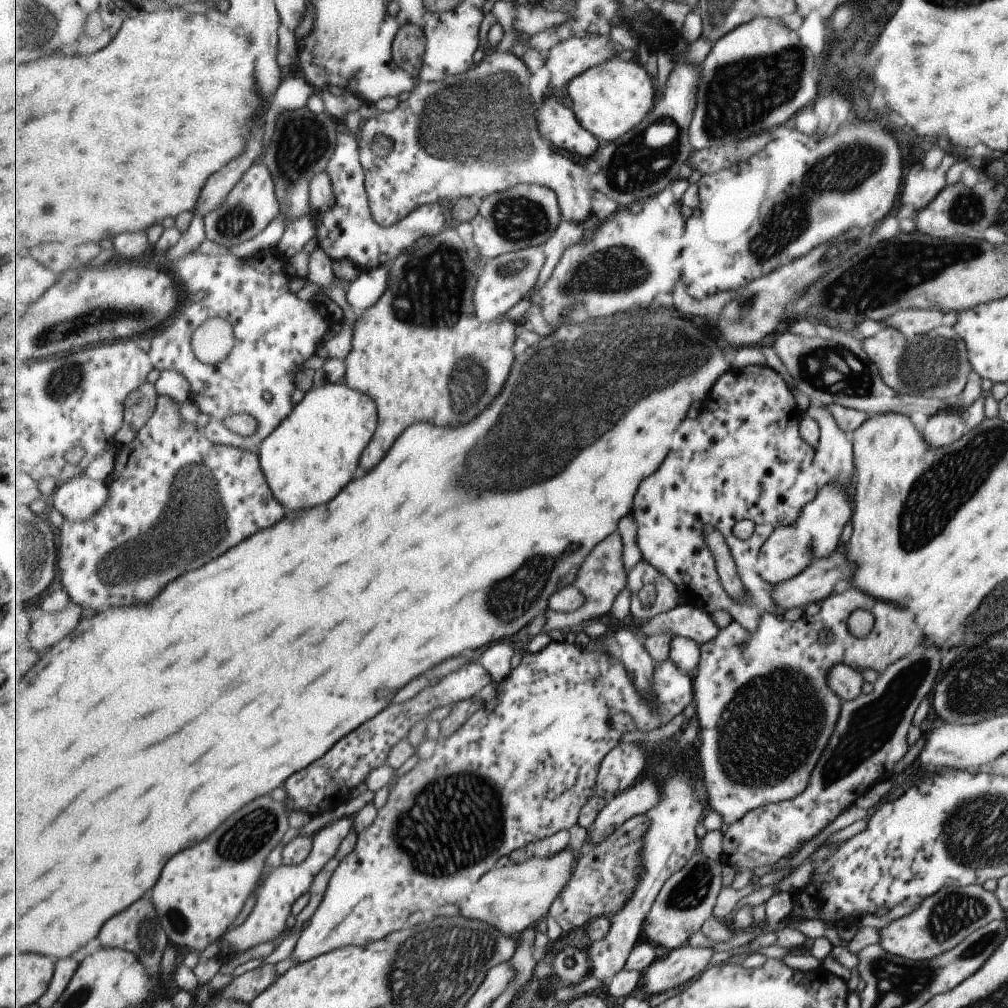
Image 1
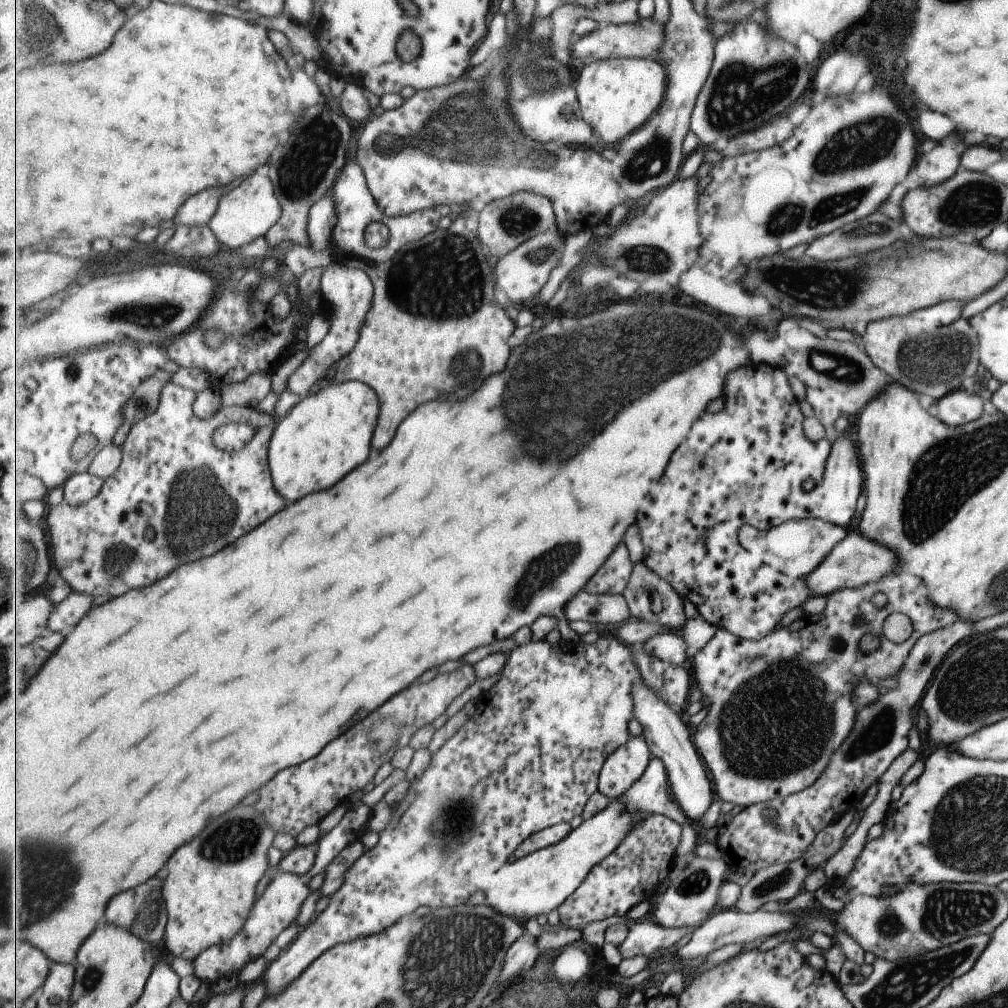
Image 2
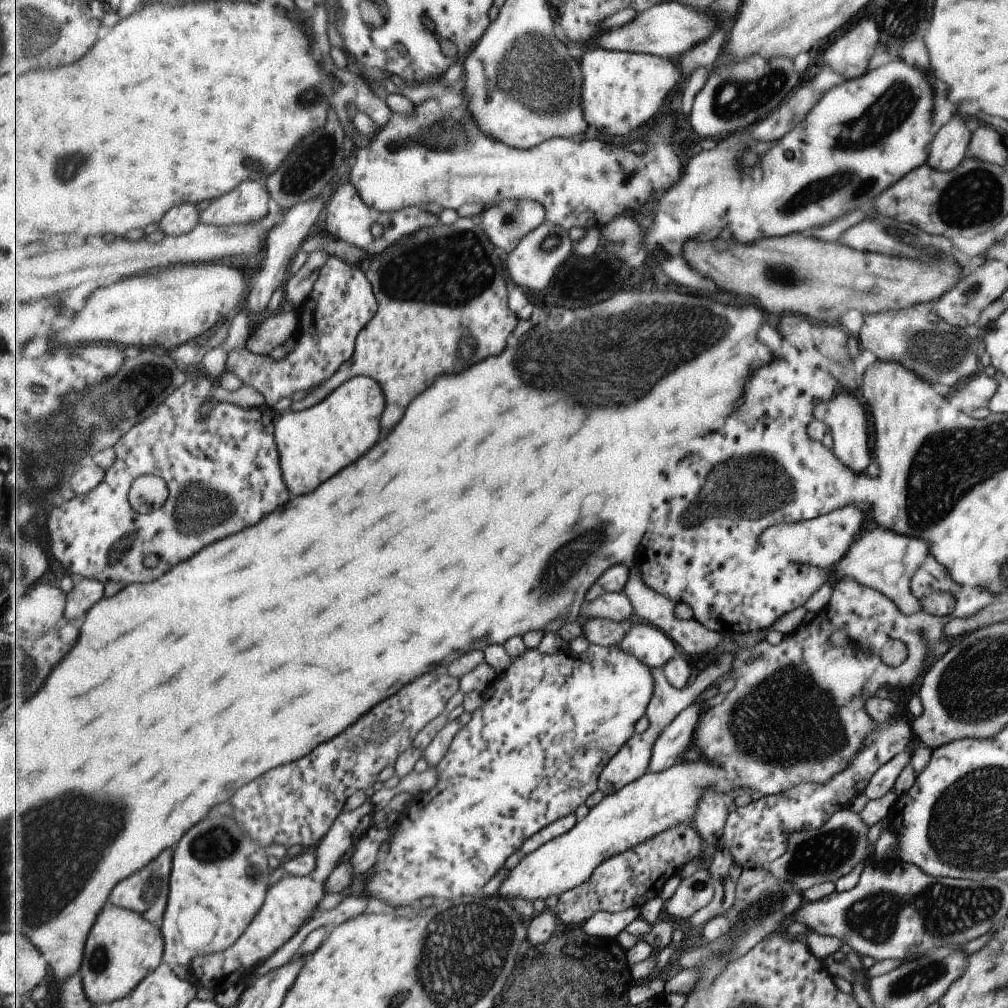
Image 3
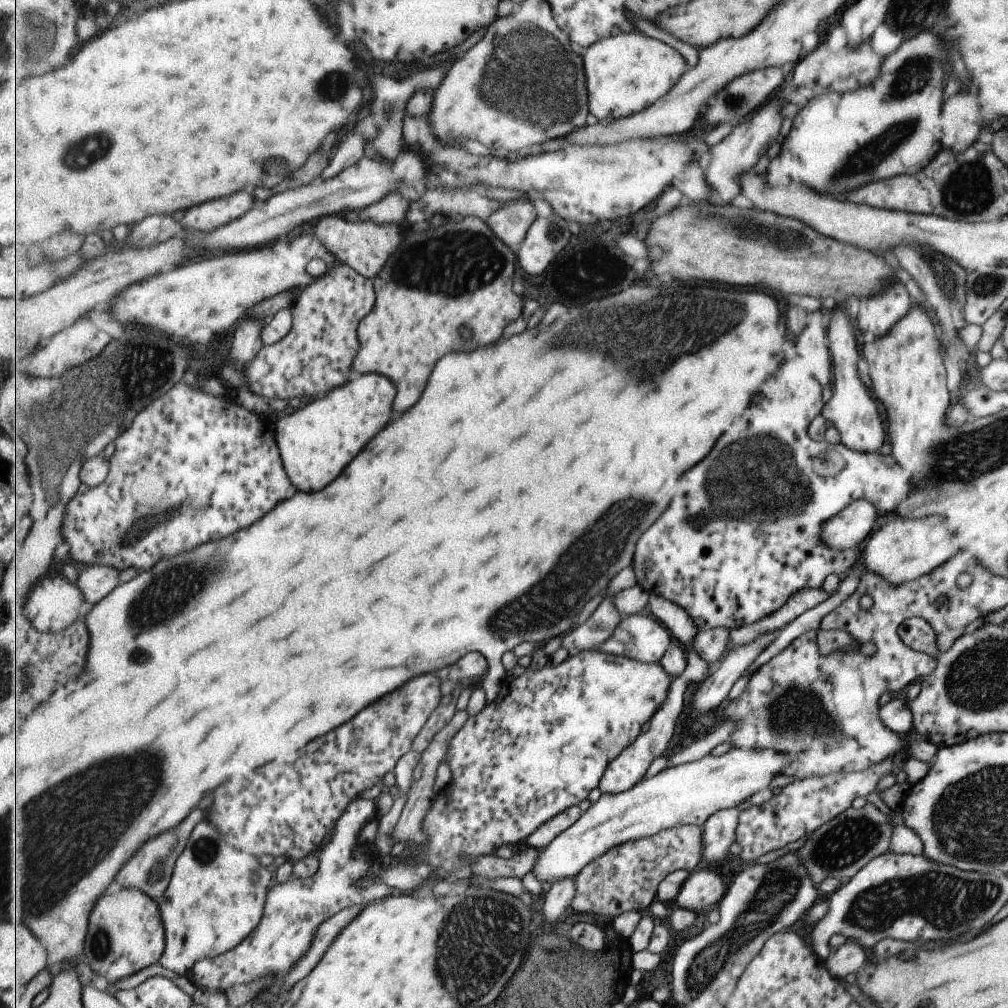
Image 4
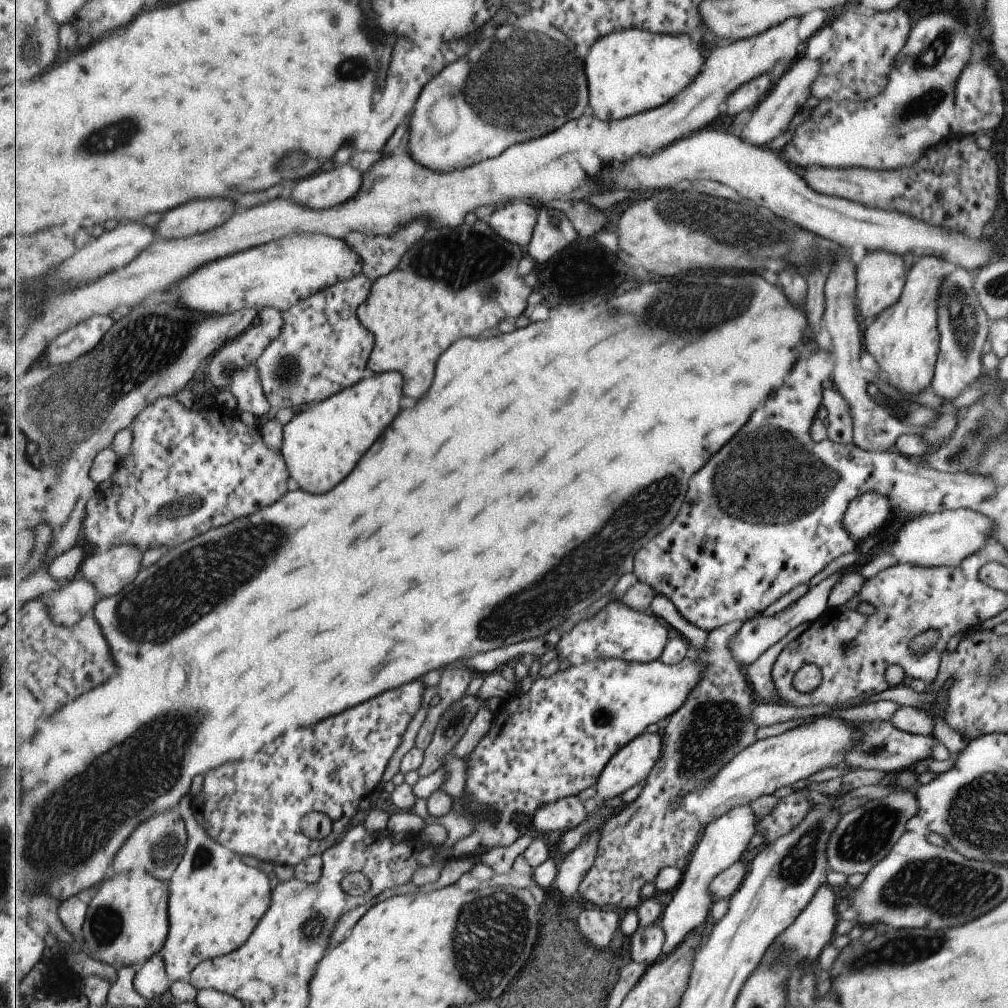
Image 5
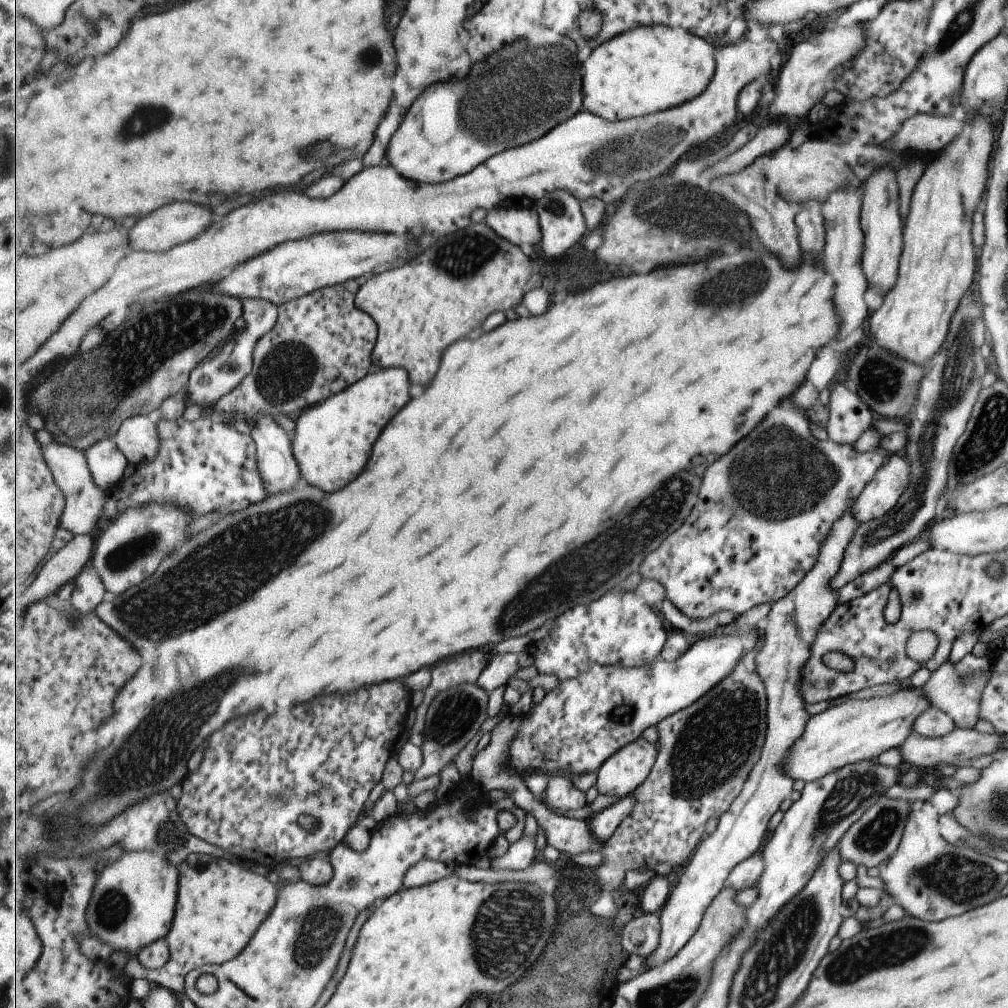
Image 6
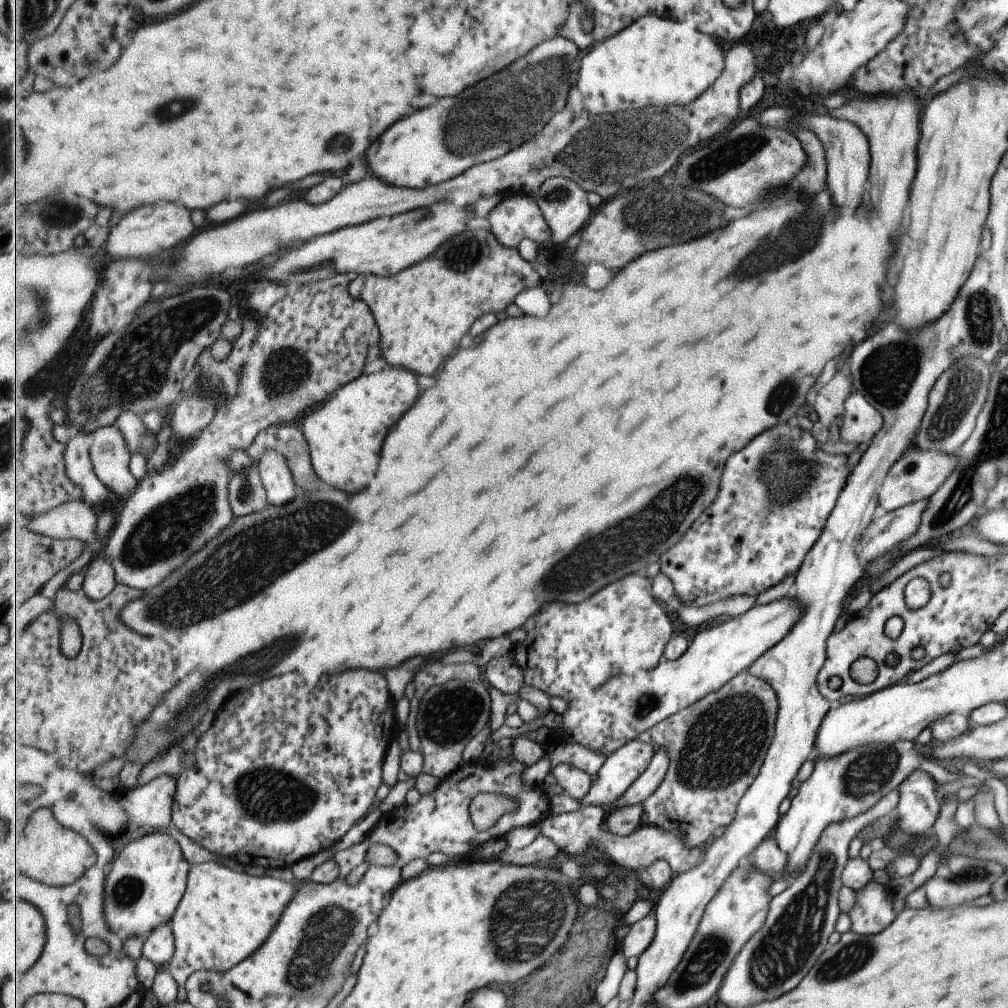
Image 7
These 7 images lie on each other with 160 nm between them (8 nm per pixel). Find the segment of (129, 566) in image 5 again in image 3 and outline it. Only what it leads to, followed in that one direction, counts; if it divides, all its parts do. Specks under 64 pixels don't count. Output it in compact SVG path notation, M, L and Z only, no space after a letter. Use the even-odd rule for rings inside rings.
M85 577L79 580L68 594L66 620L87 614L105 596L105 583Z

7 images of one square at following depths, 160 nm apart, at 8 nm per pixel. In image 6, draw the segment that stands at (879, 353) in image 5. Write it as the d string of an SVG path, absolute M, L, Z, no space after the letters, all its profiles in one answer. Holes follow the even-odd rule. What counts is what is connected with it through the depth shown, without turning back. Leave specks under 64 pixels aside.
M975 114L973 120L969 120L971 132L961 130L939 154L933 162L929 162L917 180L909 212L905 216L903 226L903 252L899 258L899 272L893 288L885 294L879 310L873 312L869 318L869 334L871 340L875 340L885 352L895 354L897 358L903 358L905 362L925 367L933 354L939 350L945 340L949 318L953 310L957 308L960 299L973 282L975 274L975 256L971 246L971 216L977 208L977 202L983 196L985 180L987 180L987 162L993 146L993 134L991 134L991 122L983 118L981 114Z

